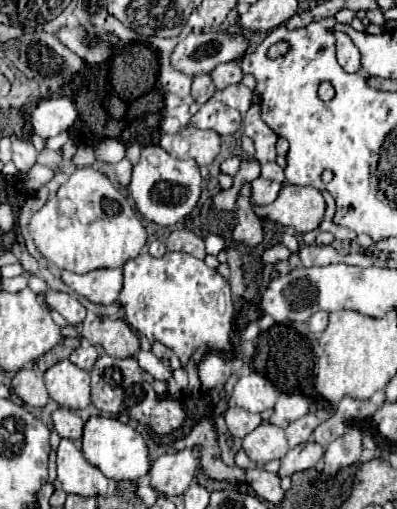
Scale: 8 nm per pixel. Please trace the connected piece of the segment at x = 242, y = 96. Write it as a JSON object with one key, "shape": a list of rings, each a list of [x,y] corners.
{"shape":[[[236,83],[236,85],[230,85],[226,87],[222,93],[220,93],[220,99],[228,105],[228,107],[234,107],[238,109],[240,113],[246,113],[252,105],[252,91],[248,87],[244,87],[242,83]]]}

